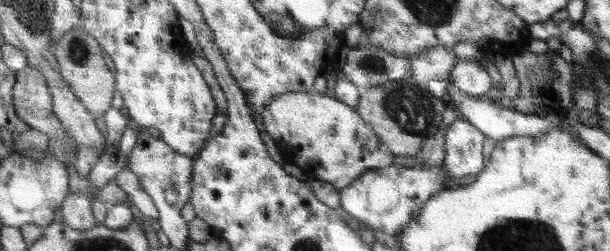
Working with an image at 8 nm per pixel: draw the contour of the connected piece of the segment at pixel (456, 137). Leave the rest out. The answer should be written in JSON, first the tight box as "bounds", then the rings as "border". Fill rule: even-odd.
{"bounds":[443,118,486,178],"border":[[[458,118],[444,133],[445,159],[443,167],[449,178],[479,174],[484,168],[482,149],[486,137],[464,118]]]}

